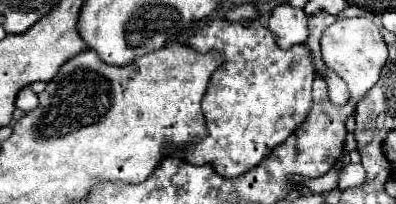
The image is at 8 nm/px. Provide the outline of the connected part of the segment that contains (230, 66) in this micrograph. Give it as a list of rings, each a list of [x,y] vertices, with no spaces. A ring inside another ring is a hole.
[[[227,19],[207,23],[187,45],[197,51],[221,51],[223,65],[211,77],[203,97],[209,135],[195,147],[179,151],[179,157],[189,163],[213,163],[219,175],[237,177],[259,165],[273,147],[283,143],[305,121],[311,109],[311,83],[315,79],[309,49],[305,45],[279,49],[271,31],[259,21],[231,23]]]

